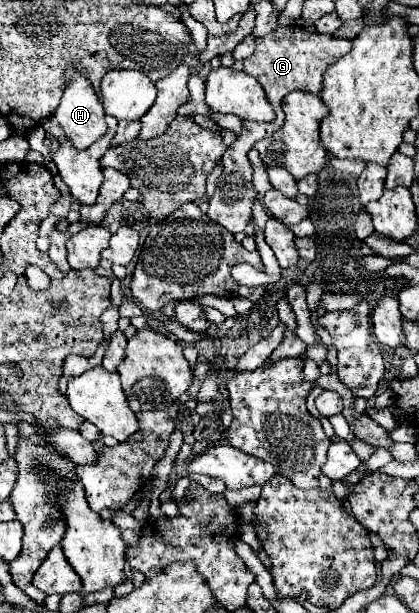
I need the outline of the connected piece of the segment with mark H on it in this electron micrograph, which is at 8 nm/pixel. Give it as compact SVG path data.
M68 69L66 75L70 77L70 83L64 89L54 117L74 147L86 149L108 131L104 111L88 79L80 77L74 69Z

